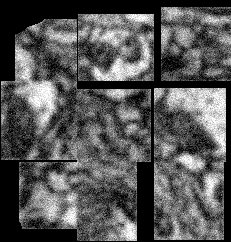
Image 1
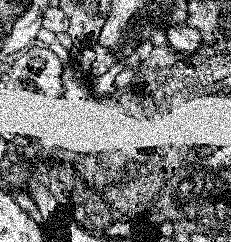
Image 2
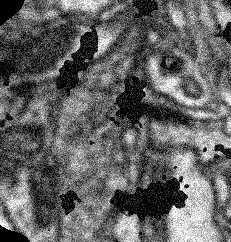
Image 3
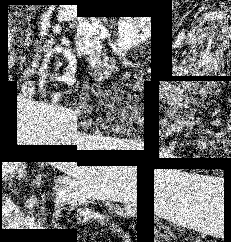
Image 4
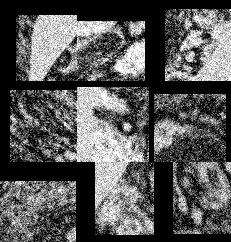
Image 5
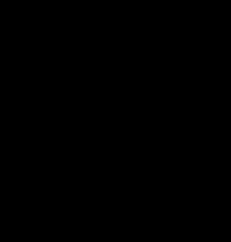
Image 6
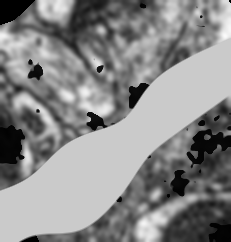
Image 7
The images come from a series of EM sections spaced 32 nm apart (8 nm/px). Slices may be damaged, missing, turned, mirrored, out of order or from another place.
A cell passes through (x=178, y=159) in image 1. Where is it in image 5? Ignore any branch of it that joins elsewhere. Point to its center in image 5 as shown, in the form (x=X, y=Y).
(x=139, y=54)

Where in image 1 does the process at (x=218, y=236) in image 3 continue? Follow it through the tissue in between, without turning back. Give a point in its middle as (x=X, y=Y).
(x=213, y=115)

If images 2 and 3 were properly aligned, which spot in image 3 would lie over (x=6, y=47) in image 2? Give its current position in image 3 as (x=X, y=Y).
(x=225, y=72)

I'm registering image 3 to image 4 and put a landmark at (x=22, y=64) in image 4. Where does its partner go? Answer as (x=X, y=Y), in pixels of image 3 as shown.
(x=210, y=58)

